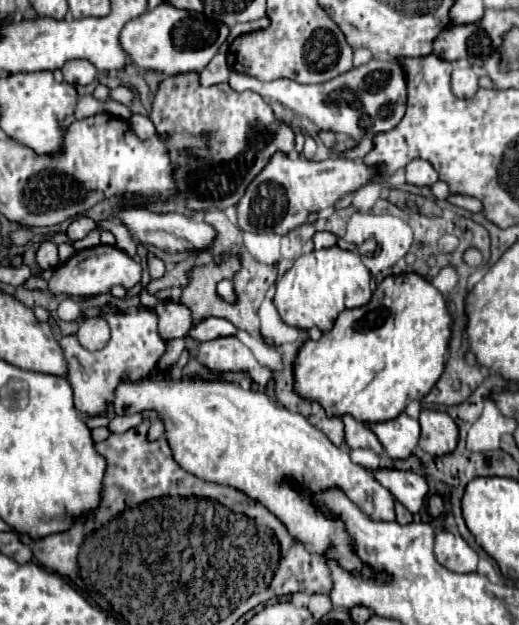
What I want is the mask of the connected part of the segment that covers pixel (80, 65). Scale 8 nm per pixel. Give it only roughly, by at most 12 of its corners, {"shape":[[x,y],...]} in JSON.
{"shape":[[68,60],[62,66],[66,82],[86,86],[96,78],[88,60]]}

